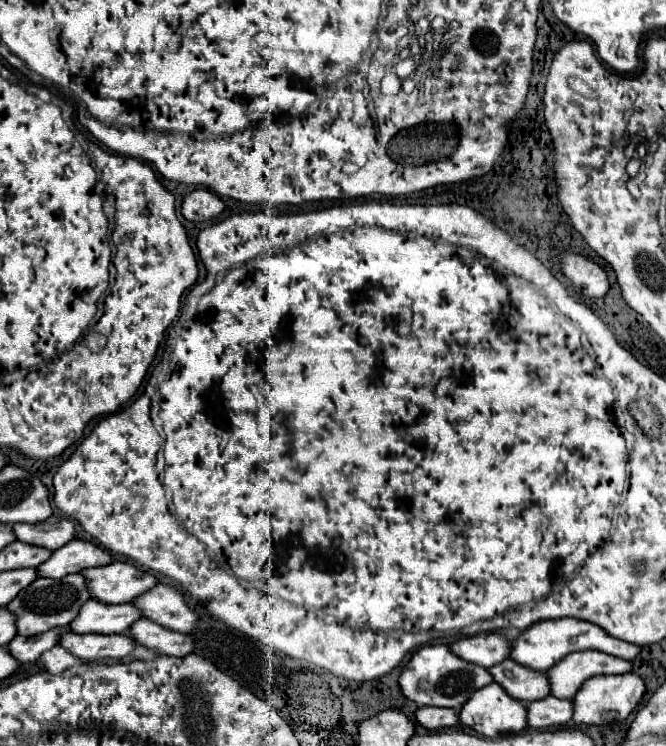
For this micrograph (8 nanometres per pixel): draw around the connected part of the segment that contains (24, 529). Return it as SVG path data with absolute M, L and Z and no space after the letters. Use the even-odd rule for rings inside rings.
M50 516L48 520L36 524L14 524L14 532L18 540L44 546L50 550L58 550L66 542L76 538L74 522L62 516Z

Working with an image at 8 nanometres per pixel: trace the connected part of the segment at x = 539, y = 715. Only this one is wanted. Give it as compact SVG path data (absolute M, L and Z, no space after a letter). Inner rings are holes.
M546 696L542 700L528 702L528 726L530 728L566 724L572 720L572 714L574 714L572 700L560 700L560 698Z

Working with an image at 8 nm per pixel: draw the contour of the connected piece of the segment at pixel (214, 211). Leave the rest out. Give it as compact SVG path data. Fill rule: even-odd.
M194 190L182 202L182 216L188 222L204 222L220 216L224 210L224 202L208 190Z

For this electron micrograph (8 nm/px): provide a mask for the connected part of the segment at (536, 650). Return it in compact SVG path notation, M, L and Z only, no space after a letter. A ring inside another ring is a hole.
M560 618L560 620L536 622L536 626L530 626L528 630L524 630L524 634L514 642L510 658L532 670L546 672L556 662L560 662L560 658L564 658L566 654L590 650L590 648L614 654L624 660L636 658L636 654L640 654L640 650L642 650L640 646L632 646L630 642L620 642L618 638L610 638L610 634L606 630L600 630L600 626L592 626L590 622L580 622L578 618Z

